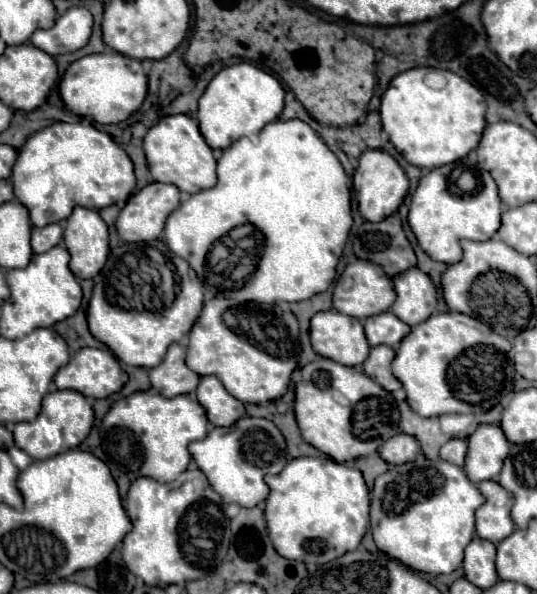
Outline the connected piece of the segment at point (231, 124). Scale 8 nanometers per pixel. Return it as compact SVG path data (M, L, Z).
M241 61L229 67L223 67L207 85L205 93L199 99L197 123L199 131L205 137L211 149L227 149L231 141L239 137L257 135L267 123L275 121L285 105L285 89L279 79L253 63Z

